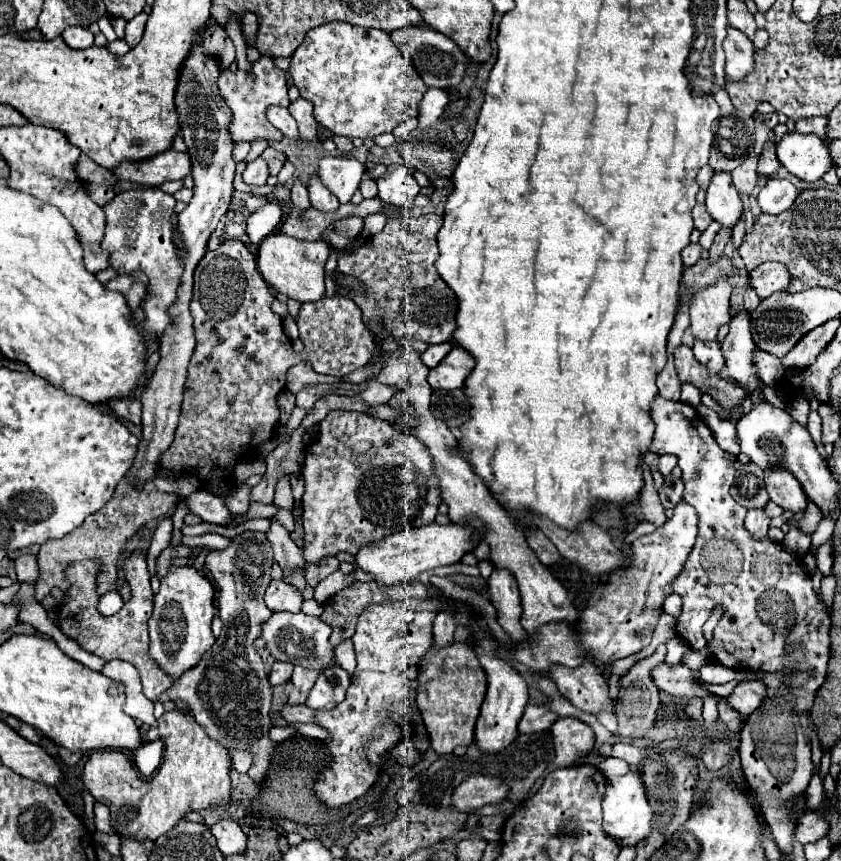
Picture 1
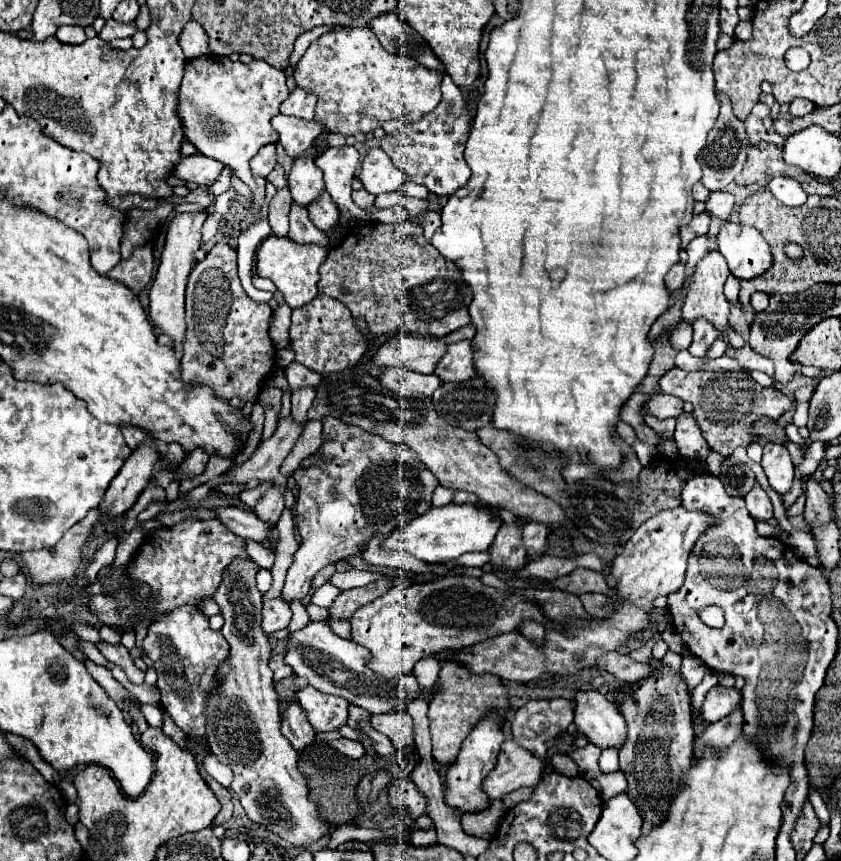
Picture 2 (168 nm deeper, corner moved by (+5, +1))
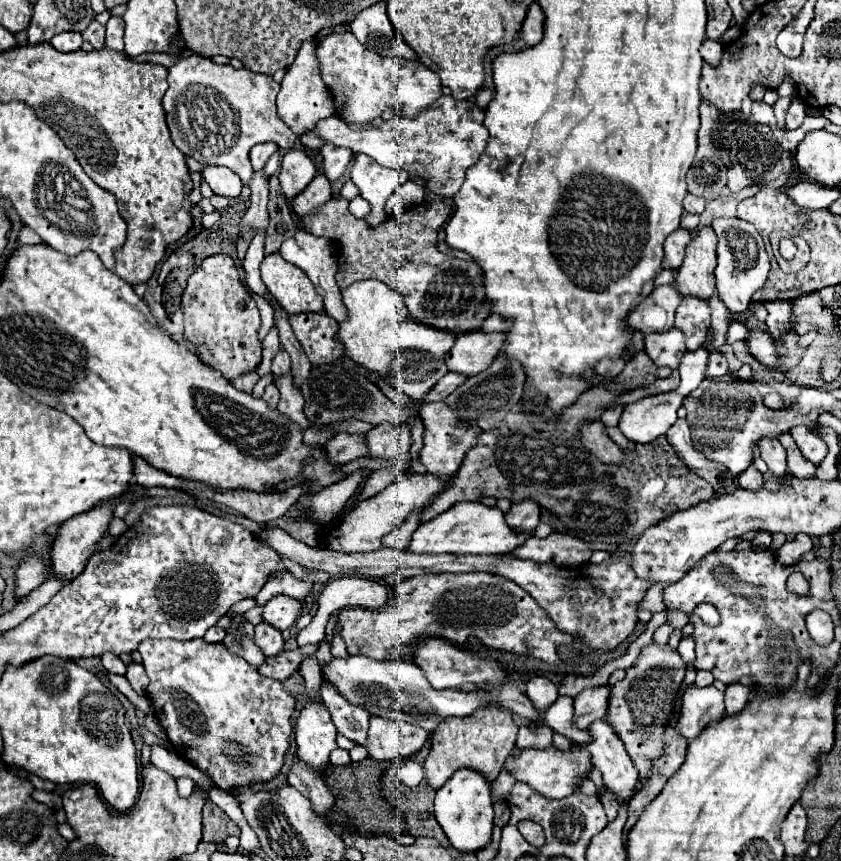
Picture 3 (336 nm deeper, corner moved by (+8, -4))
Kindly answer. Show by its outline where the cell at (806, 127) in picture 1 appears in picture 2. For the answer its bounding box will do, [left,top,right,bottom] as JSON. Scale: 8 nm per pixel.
[790,99,814,117]

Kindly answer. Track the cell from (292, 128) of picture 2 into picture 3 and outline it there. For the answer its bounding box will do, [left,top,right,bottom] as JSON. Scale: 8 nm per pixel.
[315,96,489,198]

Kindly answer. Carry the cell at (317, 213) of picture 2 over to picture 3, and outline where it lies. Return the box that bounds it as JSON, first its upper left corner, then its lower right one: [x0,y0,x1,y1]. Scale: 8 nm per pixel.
[293,174,331,216]

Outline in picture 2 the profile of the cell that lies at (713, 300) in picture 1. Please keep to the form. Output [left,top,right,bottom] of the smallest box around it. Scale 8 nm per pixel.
[682,251,730,333]

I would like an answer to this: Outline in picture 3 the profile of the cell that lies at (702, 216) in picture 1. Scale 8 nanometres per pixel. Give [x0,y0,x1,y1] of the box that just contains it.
[663,230,691,270]

